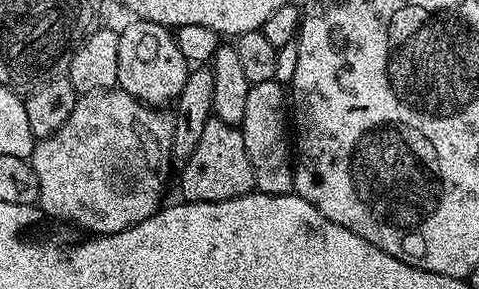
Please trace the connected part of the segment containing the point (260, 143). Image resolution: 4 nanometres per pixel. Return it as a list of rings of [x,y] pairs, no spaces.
[[[277,79],[260,81],[251,86],[248,93],[248,102],[244,109],[244,121],[240,130],[244,137],[244,145],[248,149],[248,161],[252,165],[254,186],[264,195],[289,195],[294,191],[294,164],[292,158],[292,135],[286,132],[288,127],[288,91]]]

